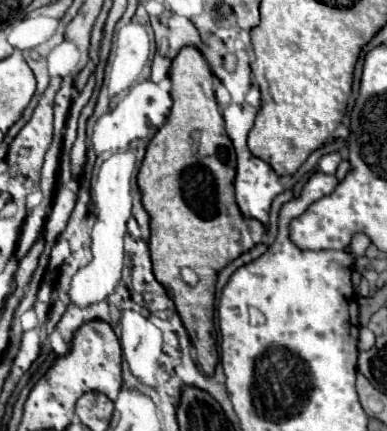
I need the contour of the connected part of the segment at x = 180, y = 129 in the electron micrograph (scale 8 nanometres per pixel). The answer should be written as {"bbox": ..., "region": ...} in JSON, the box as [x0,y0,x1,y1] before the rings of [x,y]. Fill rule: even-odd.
{"bbox":[137,47,265,377],"region":[[[183,47],[179,55],[173,59],[169,79],[173,85],[171,87],[173,107],[167,117],[167,123],[155,133],[155,137],[147,145],[145,159],[137,173],[137,185],[141,191],[141,203],[145,211],[149,213],[149,223],[151,223],[149,251],[151,251],[153,275],[167,289],[167,295],[175,303],[175,309],[191,337],[191,343],[195,345],[199,369],[207,377],[211,377],[219,361],[217,345],[215,345],[215,327],[213,327],[217,273],[223,267],[227,267],[233,259],[237,259],[239,255],[253,249],[261,241],[265,227],[255,219],[245,219],[235,203],[235,187],[233,187],[235,151],[225,133],[223,115],[213,95],[213,75],[203,55],[195,47]],[[183,267],[189,267],[197,273],[199,283],[195,287],[189,287],[185,281],[181,281],[179,271]]]}

